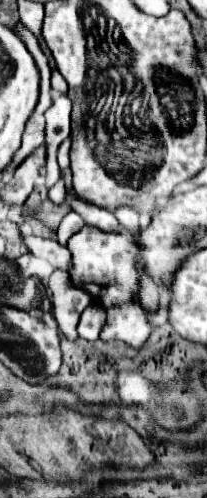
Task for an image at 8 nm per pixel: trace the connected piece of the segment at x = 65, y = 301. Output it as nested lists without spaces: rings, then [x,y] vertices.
[[[53,271],[49,277],[49,289],[53,291],[53,315],[57,319],[59,325],[59,333],[69,339],[69,341],[77,341],[77,323],[81,313],[93,305],[93,299],[87,299],[87,293],[75,289],[75,287],[67,287],[69,275],[65,271]]]

